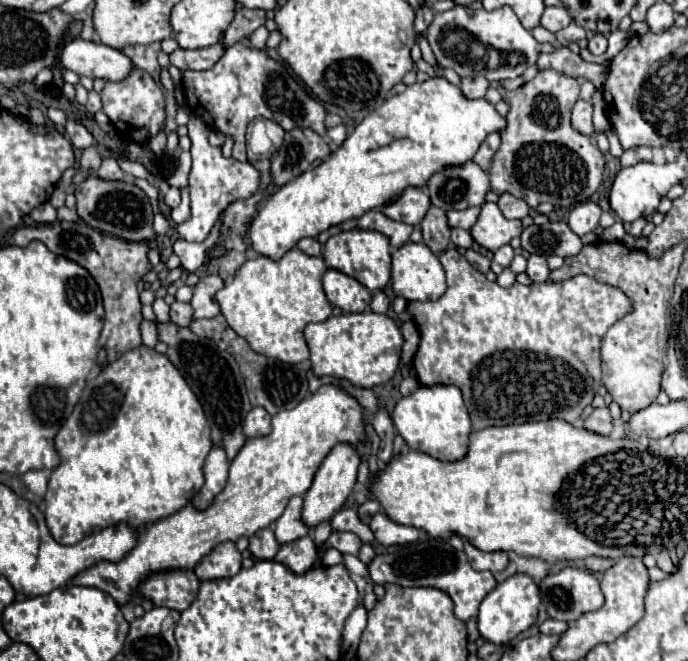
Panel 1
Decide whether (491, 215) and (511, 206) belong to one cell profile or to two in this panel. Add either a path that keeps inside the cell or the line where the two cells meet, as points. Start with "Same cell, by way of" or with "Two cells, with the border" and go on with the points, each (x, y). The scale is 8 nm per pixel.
Two cells, with the border (497, 203), (498, 207), (502, 210), (502, 213), (504, 214), (504, 217), (506, 217), (506, 219), (522, 220)

